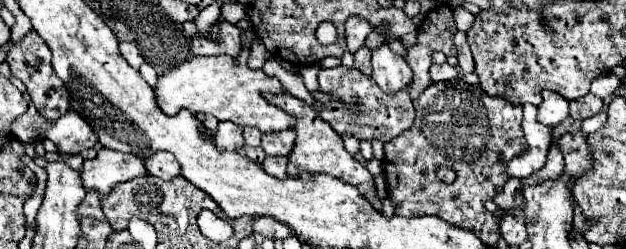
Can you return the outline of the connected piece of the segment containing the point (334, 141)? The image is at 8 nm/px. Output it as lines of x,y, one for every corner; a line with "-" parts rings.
264,94
264,98
282,108
288,114
294,114
298,118
294,130
296,130
296,146
290,152
290,164
288,164
288,172
290,176
302,176
304,170
312,172
312,174
330,174
332,178
338,178
346,184
358,186
358,190
364,194
364,198
368,198
372,202
372,206
382,212
382,200
378,198
376,186
374,186
374,178
372,174
366,170
364,164
360,164
346,148
344,148
344,140
340,134
334,134
334,130
330,130
330,126
326,126
326,122
322,122
318,118
318,112
314,108
310,108
308,104
304,104
302,100
290,96
290,94

